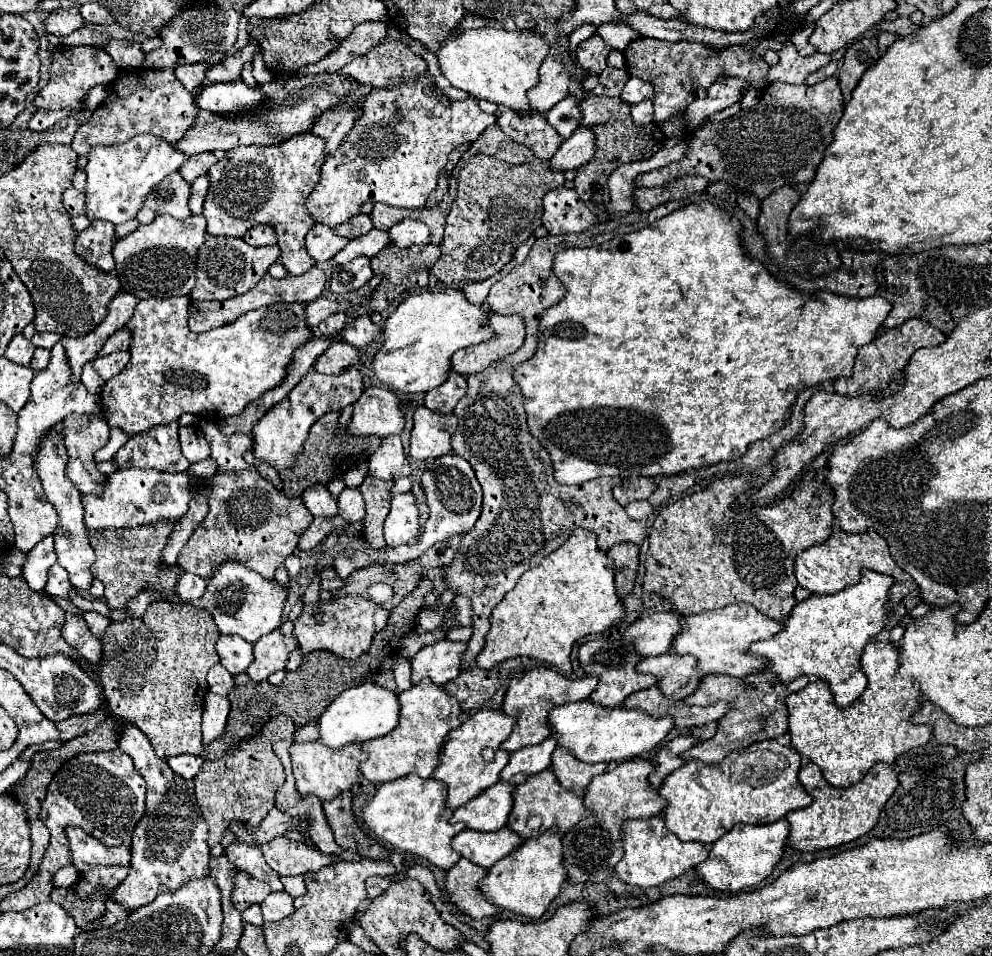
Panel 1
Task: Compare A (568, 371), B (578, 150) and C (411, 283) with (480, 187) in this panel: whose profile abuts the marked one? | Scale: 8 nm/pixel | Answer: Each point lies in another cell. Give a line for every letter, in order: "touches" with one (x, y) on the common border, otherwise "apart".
A: apart
B: touches (552, 170)
C: touches (436, 260)

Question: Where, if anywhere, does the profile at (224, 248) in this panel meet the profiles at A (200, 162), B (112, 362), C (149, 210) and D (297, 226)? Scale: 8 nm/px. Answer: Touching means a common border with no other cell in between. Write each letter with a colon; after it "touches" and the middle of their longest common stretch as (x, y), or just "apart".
A: apart
B: apart
C: apart
D: touches (224, 236)

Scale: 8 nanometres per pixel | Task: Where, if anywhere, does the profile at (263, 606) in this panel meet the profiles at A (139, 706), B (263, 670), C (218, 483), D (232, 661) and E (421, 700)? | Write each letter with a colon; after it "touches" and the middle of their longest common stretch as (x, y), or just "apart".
A: touches (211, 615)
B: touches (265, 634)
C: touches (245, 566)
D: touches (239, 636)
E: apart

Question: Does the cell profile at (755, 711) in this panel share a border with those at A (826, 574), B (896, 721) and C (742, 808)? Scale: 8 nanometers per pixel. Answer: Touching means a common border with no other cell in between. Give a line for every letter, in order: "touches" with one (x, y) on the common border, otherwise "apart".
A: apart
B: touches (786, 706)
C: touches (729, 753)

